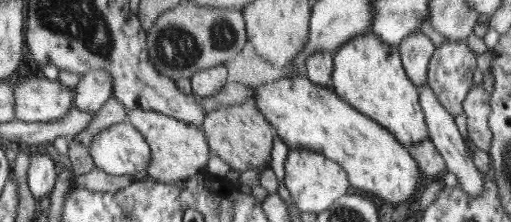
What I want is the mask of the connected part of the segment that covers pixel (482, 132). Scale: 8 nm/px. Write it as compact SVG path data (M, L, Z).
M473 85L463 101L463 111L467 115L468 140L480 148L489 151L493 133L488 125L490 116L490 96L482 85Z

